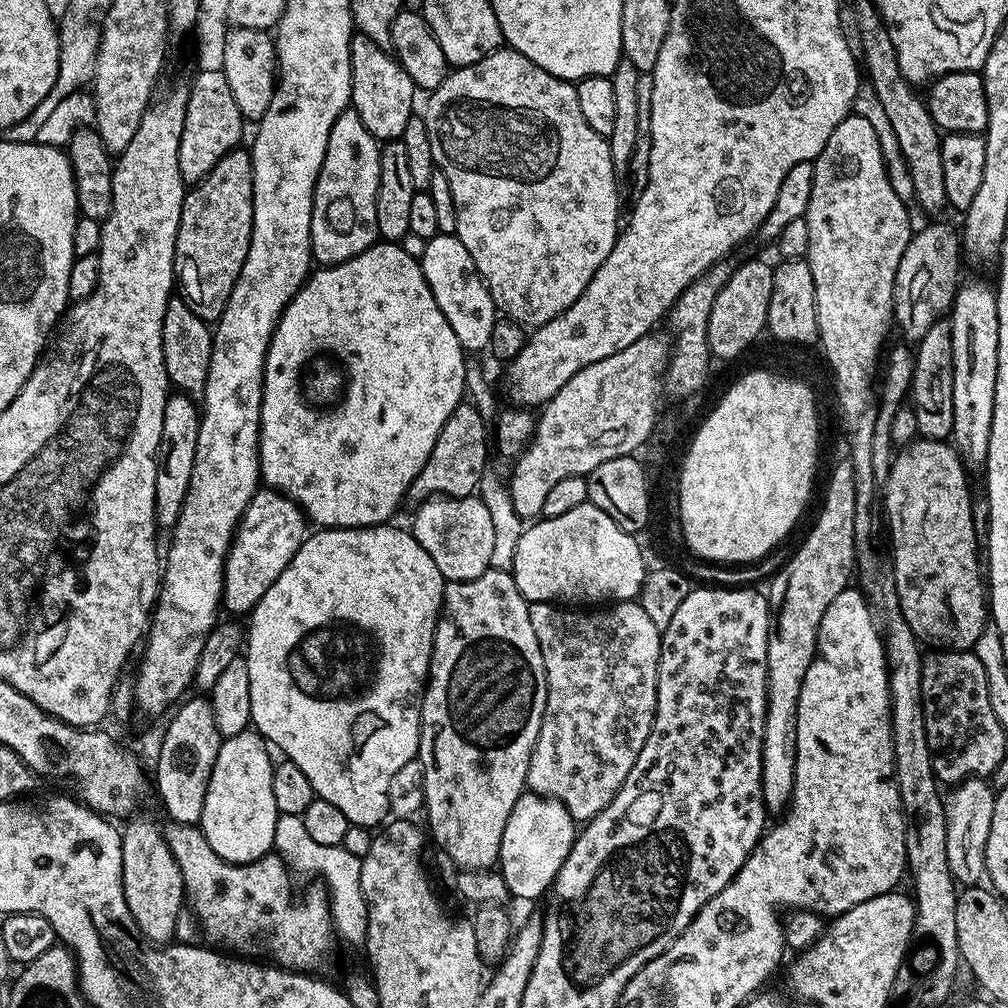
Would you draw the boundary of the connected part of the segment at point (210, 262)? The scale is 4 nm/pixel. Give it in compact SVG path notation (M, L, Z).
M244 146L227 152L218 166L206 174L206 178L184 193L174 250L174 280L179 295L184 297L198 318L219 321L226 310L226 302L230 302L230 294L238 282L238 274L242 274L242 266L250 250L254 222L253 194L252 153Z

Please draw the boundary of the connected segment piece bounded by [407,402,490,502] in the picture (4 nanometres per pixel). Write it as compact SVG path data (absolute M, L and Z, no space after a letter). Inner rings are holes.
M462 402L450 414L446 426L442 426L438 442L434 442L434 450L430 450L430 458L426 458L426 466L422 466L418 478L408 487L407 499L423 502L434 496L473 495L489 467L488 448L490 452L490 432L482 415L472 403Z

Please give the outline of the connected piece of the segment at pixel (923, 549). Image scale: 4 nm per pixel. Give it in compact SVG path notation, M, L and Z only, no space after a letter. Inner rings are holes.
M916 438L909 448L904 448L896 456L892 469L888 472L888 481L882 484L882 508L886 513L886 528L892 531L892 556L890 563L896 575L896 589L900 599L900 609L910 626L914 630L921 645L932 650L951 650L953 652L967 652L975 649L982 630L989 623L990 608L986 603L986 580L982 575L982 548L976 545L976 520L972 517L972 496L968 493L969 473L960 461L960 456L951 443L942 440L925 440Z

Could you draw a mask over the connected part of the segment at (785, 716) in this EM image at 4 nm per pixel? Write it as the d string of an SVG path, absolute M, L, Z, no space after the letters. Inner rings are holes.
M844 462L832 472L832 477L828 480L828 489L824 492L824 505L820 508L820 513L816 516L816 521L812 524L812 529L808 532L808 537L800 544L800 549L796 553L789 555L787 560L778 572L771 577L772 589L767 589L766 595L770 605L770 627L768 630L768 645L766 646L766 670L768 671L768 701L766 702L766 726L762 734L762 798L764 807L769 813L777 812L783 814L787 812L789 804L792 802L792 791L796 781L796 747L798 746L798 698L802 694L802 682L806 678L806 670L810 670L812 660L816 657L816 643L818 642L818 626L822 626L822 614L826 614L826 609L830 607L830 602L842 594L842 590L849 587L848 580L854 576L856 562L856 543L854 542L854 502L856 501L856 487L854 486L854 470L851 463Z

